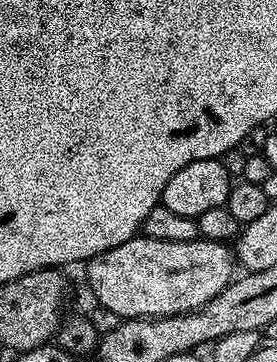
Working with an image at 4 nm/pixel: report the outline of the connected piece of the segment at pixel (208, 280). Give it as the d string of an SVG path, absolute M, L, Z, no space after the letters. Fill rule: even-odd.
M135 236L108 252L97 254L95 258L90 259L85 270L95 300L108 313L115 314L115 319L167 318L177 314L190 314L208 305L216 296L220 296L220 292L224 292L224 288L236 277L236 258L231 247L224 242L169 242Z

